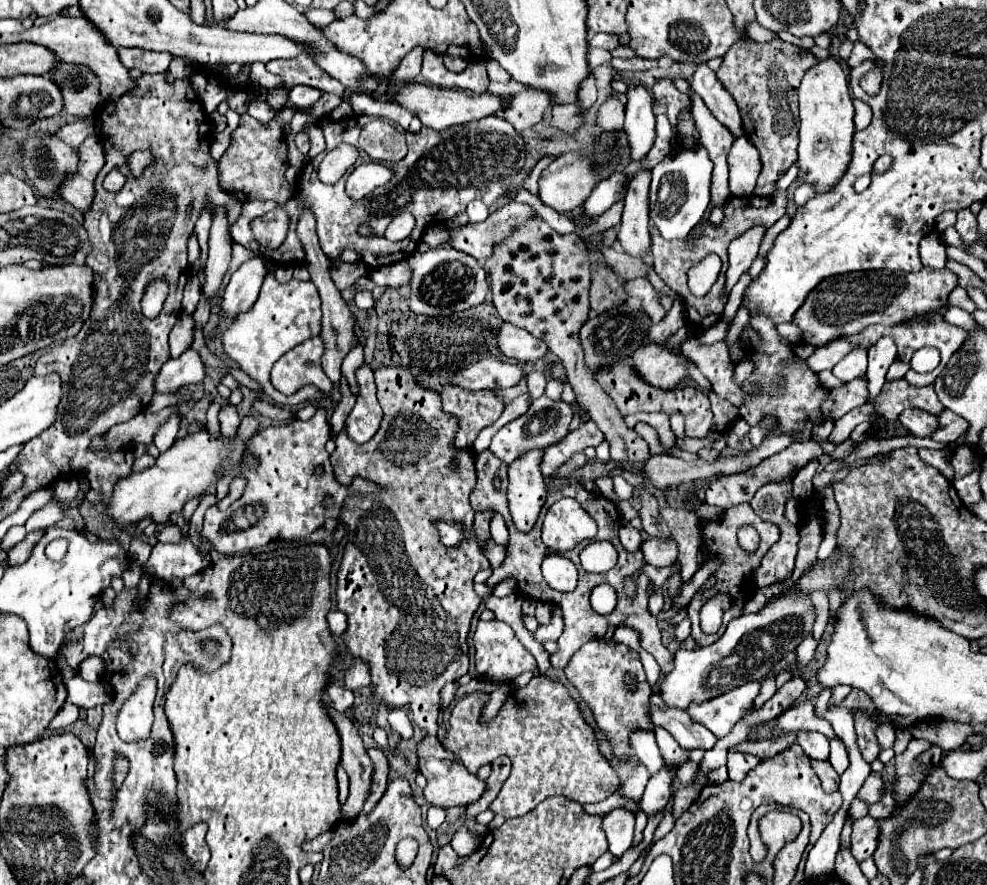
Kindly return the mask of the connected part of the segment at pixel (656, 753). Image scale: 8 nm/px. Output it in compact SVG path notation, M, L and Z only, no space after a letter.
M632 729L630 731L630 745L634 747L636 757L648 767L648 771L652 775L656 775L656 771L660 771L660 767L664 767L664 763L660 763L660 749L656 747L654 731Z

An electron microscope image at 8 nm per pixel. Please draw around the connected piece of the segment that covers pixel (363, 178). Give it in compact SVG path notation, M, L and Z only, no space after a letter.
M362 163L354 167L354 171L346 179L346 193L352 199L362 199L379 186L386 185L394 177L394 171L390 167L382 167L382 163Z

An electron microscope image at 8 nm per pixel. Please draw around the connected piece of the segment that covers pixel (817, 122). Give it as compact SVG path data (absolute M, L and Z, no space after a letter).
M834 57L820 61L806 71L800 89L800 145L798 145L798 181L814 185L816 193L828 193L846 173L852 159L854 105L848 91L848 77Z

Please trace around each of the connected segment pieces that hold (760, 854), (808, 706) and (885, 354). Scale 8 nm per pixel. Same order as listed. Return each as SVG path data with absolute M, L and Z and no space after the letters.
M761 805L752 814L750 824L748 825L748 838L750 842L750 855L752 859L758 859L758 861L762 861L762 859L766 857L766 845L762 843L762 839L760 839L760 833L758 833L758 819L760 819L762 815L768 813L768 811L784 811L785 809L786 808L782 806L776 806L774 808L773 805Z
M804 699L804 701L792 705L790 709L786 709L778 717L776 727L782 729L782 731L786 731L786 733L790 733L790 731L802 731L802 729L804 731L812 731L814 729L814 731L824 733L828 739L836 737L832 725L826 719L822 719L822 717L816 715L810 699Z
M876 343L868 350L866 378L868 382L868 400L876 397L884 383L888 368L897 357L895 343Z

